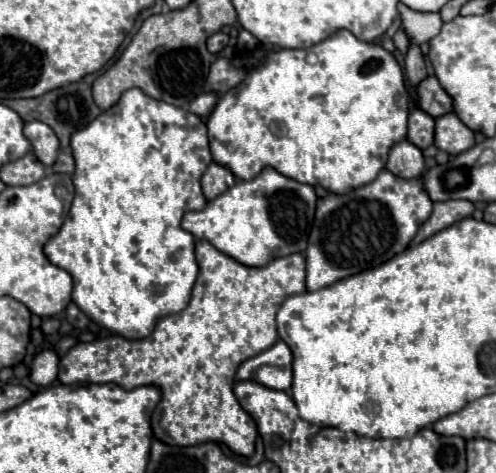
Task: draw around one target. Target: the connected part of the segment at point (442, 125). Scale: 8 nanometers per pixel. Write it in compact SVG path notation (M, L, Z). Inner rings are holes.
M445 114L435 120L435 146L457 156L475 146L475 132L467 128L455 114Z

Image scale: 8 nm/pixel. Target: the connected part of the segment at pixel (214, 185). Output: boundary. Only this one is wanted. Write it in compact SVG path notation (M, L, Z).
M211 162L201 178L203 194L207 196L207 200L213 200L215 196L223 194L227 188L231 188L231 184L235 184L235 176L231 174L229 168L225 168L217 162Z

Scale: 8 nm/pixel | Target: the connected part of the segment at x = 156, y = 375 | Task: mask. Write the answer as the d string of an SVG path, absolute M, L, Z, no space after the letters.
M207 240L197 242L195 254L199 276L191 302L183 312L161 318L149 338L125 340L123 336L107 336L73 346L59 360L59 382L113 382L123 390L159 386L161 402L151 424L155 438L171 446L225 442L235 454L251 456L257 424L233 394L235 372L243 360L277 342L275 314L285 296L305 290L305 258L303 254L289 254L275 258L267 266L253 268L219 252Z

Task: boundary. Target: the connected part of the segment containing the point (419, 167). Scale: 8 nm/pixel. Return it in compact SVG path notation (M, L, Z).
M407 138L395 144L389 152L387 168L401 178L415 178L425 172L425 158L415 144L411 144Z

